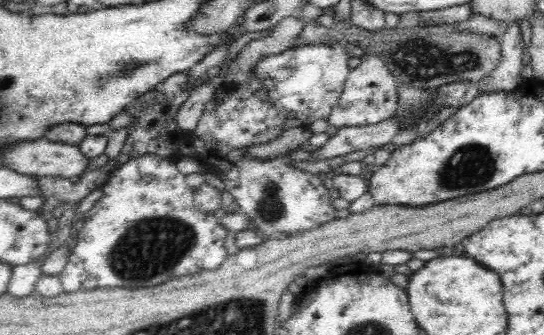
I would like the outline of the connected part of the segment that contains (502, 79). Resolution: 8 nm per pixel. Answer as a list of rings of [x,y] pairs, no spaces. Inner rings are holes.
[[[507,24],[500,39],[499,65],[493,67],[477,83],[477,90],[481,94],[510,92],[522,84],[521,59],[523,59],[523,40],[519,24]]]

